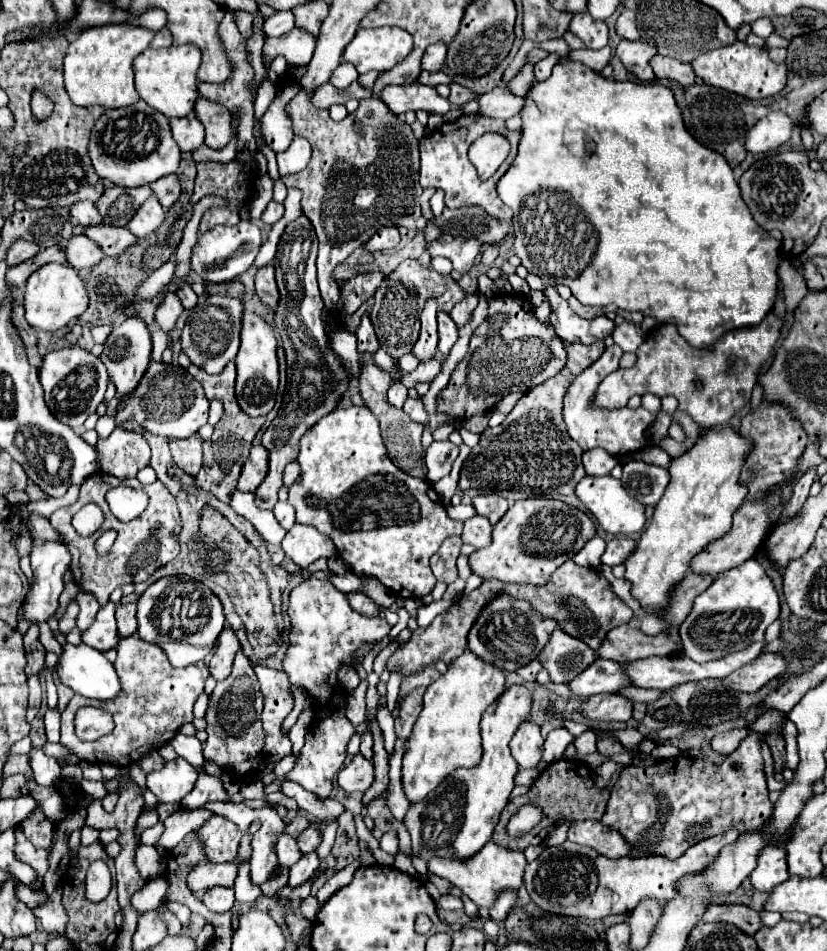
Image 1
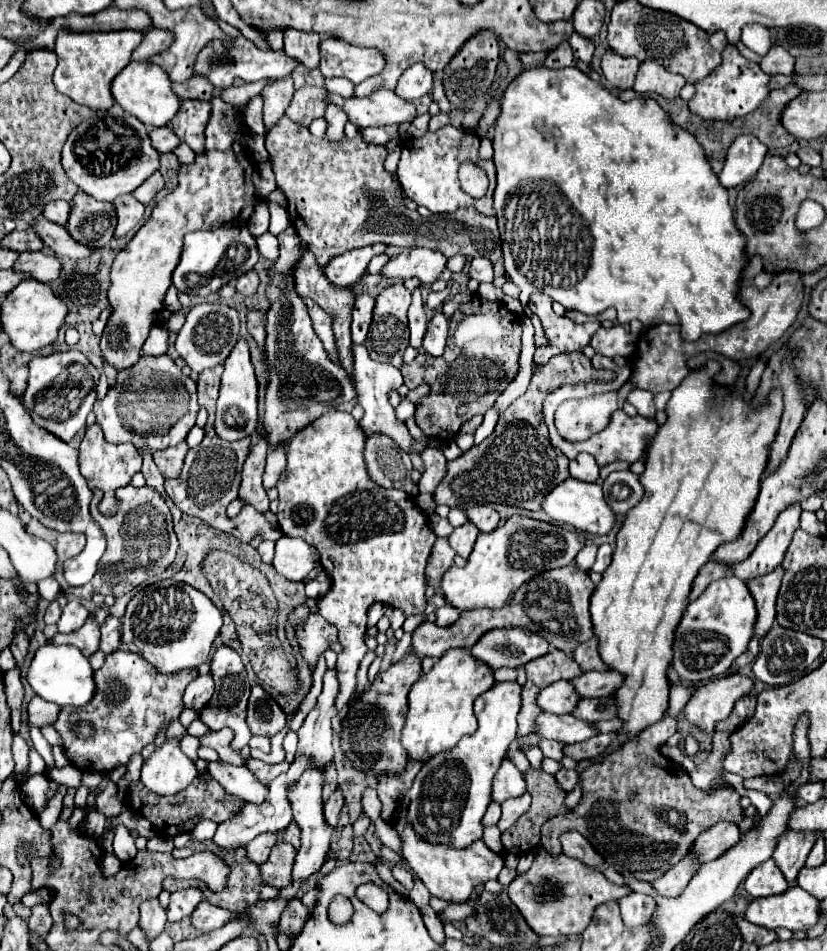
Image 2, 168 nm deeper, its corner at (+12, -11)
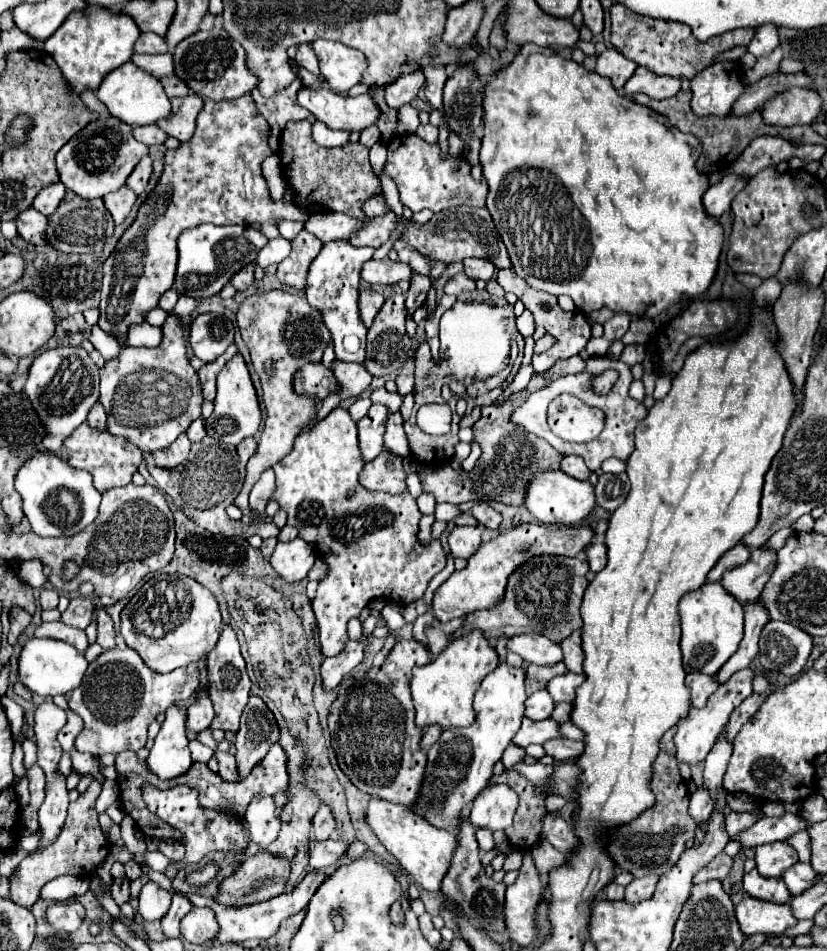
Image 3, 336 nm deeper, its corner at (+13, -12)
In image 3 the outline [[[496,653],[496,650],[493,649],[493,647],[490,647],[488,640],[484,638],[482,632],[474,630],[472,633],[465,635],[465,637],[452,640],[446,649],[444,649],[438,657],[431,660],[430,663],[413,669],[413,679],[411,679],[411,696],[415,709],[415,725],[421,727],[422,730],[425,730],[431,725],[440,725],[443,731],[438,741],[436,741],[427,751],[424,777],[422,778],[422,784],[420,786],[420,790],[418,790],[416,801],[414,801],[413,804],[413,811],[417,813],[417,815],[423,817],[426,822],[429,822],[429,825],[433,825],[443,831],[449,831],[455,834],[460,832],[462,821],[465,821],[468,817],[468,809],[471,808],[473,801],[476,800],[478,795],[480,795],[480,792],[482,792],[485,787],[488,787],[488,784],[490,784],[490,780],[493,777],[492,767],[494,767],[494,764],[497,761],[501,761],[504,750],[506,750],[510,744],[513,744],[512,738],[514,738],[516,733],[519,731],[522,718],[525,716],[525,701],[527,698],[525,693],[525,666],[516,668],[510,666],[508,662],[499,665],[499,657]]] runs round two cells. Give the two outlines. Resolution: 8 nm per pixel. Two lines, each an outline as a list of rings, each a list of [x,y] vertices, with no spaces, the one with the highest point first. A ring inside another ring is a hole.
[[[474,630],[465,637],[452,640],[430,663],[415,667],[411,679],[415,725],[422,730],[431,725],[440,725],[442,731],[472,725],[476,720],[473,699],[484,678],[499,666],[496,653],[482,632]]]
[[[508,662],[500,664],[492,673],[487,675],[480,687],[476,690],[473,699],[473,709],[476,720],[469,727],[449,729],[443,731],[438,741],[427,751],[424,777],[420,790],[418,790],[416,801],[413,804],[413,811],[440,830],[449,831],[455,834],[460,832],[462,821],[468,817],[468,809],[473,801],[480,795],[485,787],[488,787],[493,777],[494,764],[501,761],[504,750],[513,744],[512,738],[516,736],[525,716],[525,666],[516,668]]]

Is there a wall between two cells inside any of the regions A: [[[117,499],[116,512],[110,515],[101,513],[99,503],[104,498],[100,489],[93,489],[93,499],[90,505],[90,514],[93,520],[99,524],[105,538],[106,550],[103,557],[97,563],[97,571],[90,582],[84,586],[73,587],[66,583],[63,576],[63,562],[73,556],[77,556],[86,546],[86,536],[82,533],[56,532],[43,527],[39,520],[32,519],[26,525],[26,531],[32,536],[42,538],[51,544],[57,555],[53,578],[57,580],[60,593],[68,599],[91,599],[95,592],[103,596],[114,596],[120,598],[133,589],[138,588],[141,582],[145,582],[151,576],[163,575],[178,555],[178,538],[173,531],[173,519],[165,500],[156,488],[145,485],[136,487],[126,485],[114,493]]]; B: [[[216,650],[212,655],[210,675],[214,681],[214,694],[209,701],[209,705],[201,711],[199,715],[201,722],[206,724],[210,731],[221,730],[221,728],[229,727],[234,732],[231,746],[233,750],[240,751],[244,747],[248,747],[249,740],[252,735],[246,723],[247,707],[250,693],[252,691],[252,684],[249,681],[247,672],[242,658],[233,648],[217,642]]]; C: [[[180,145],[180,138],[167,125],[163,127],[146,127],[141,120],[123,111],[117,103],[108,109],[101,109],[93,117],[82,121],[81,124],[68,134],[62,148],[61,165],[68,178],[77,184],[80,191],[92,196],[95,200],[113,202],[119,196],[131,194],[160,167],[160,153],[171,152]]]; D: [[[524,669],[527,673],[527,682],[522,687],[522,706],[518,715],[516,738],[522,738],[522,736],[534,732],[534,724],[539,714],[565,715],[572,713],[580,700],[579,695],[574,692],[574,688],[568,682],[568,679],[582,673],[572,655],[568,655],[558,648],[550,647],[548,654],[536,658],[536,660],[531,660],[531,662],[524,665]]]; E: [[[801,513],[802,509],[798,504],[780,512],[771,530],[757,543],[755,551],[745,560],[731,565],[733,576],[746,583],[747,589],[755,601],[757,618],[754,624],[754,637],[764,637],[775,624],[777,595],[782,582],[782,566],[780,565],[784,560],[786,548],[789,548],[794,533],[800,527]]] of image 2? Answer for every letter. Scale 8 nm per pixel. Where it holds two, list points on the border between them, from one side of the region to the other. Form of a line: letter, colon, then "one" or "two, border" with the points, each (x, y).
A: one
B: one
C: two, border (149, 128), (147, 130), (150, 143), (160, 152)
D: two, border (567, 679), (553, 681), (536, 696), (535, 703), (542, 712)
E: two, border (779, 564), (767, 574), (751, 579), (746, 583)

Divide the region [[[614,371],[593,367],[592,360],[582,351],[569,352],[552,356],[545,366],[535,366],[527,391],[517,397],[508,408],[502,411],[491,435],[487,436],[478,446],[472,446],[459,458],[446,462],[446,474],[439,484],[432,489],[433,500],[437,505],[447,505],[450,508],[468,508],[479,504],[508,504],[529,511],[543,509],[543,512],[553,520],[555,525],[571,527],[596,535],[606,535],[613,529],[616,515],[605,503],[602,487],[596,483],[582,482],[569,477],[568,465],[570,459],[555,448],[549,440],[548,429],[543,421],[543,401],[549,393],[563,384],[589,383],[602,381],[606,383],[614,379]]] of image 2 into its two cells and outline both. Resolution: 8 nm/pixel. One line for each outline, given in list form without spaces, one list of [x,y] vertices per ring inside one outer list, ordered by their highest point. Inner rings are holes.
[[[582,351],[569,352],[552,356],[545,366],[535,366],[527,391],[517,397],[508,408],[502,411],[491,435],[487,436],[478,446],[472,446],[459,458],[446,462],[446,474],[439,484],[432,489],[433,500],[437,505],[447,505],[450,508],[468,508],[479,504],[508,504],[529,511],[541,510],[541,501],[557,484],[569,477],[568,465],[570,459],[555,448],[549,440],[548,429],[543,421],[543,401],[549,393],[563,384],[589,383],[602,381],[606,383],[614,379],[614,371],[593,367],[592,360]]]
[[[567,477],[562,480],[561,484],[557,484],[549,494],[545,495],[541,506],[543,512],[553,520],[555,525],[571,527],[584,533],[606,535],[613,529],[616,522],[616,515],[605,503],[602,487],[596,483],[582,482],[573,477]]]

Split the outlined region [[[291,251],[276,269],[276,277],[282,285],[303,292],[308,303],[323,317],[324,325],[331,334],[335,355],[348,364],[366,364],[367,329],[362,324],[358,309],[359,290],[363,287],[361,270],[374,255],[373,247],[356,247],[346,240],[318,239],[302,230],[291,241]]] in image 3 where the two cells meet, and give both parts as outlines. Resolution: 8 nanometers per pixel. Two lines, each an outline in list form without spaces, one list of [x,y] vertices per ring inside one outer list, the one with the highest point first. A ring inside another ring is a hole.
[[[302,230],[291,241],[291,251],[276,269],[276,277],[282,285],[291,287],[297,292],[305,292],[309,266],[313,258],[320,253],[324,239],[318,239],[316,235]]]
[[[346,240],[324,241],[322,249],[309,266],[305,296],[308,303],[323,317],[331,334],[335,355],[348,364],[366,364],[367,329],[362,324],[358,309],[359,290],[363,287],[361,270],[374,255],[373,247],[356,247]]]

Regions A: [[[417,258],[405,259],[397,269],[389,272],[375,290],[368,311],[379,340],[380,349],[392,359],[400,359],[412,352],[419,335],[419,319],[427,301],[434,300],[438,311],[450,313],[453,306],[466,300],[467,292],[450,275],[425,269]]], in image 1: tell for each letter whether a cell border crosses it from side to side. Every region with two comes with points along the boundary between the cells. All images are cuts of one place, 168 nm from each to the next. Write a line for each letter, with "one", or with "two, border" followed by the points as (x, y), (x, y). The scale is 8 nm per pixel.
A: one

